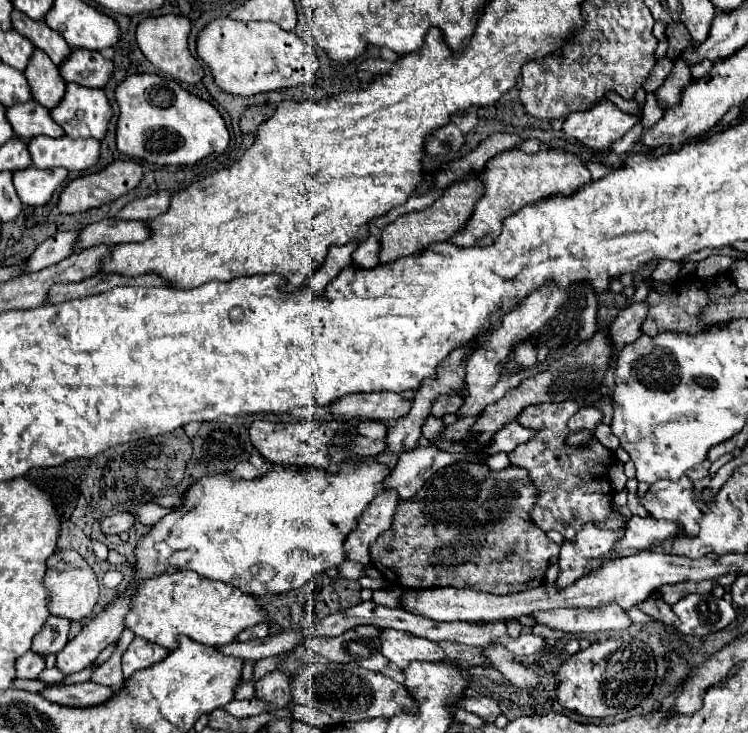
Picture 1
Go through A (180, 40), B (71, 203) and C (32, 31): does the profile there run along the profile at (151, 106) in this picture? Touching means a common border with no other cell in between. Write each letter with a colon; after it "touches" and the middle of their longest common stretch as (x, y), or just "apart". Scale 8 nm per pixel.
A: touches (171, 77)
B: touches (133, 158)
C: apart

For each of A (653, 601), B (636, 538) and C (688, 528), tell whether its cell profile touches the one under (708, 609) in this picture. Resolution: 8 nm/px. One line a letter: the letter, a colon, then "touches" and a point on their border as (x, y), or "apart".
A: touches (675, 614)
B: apart
C: apart

